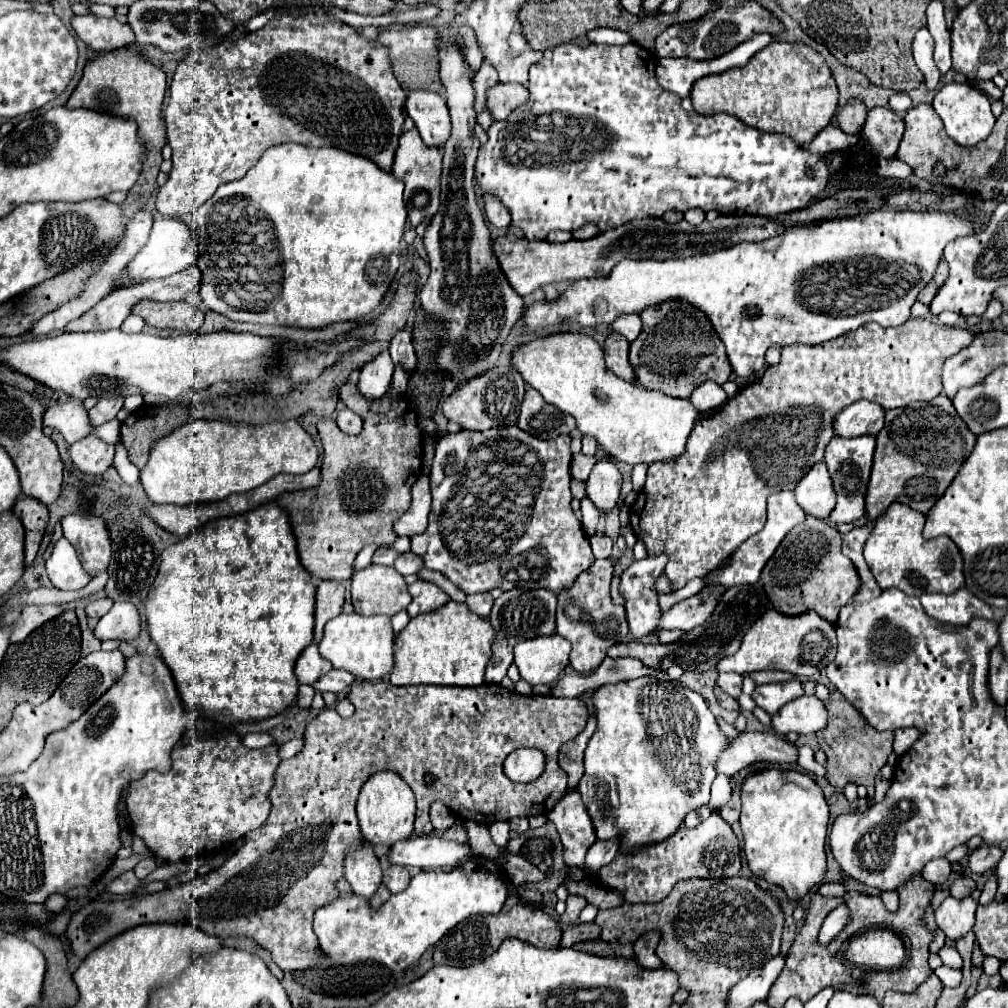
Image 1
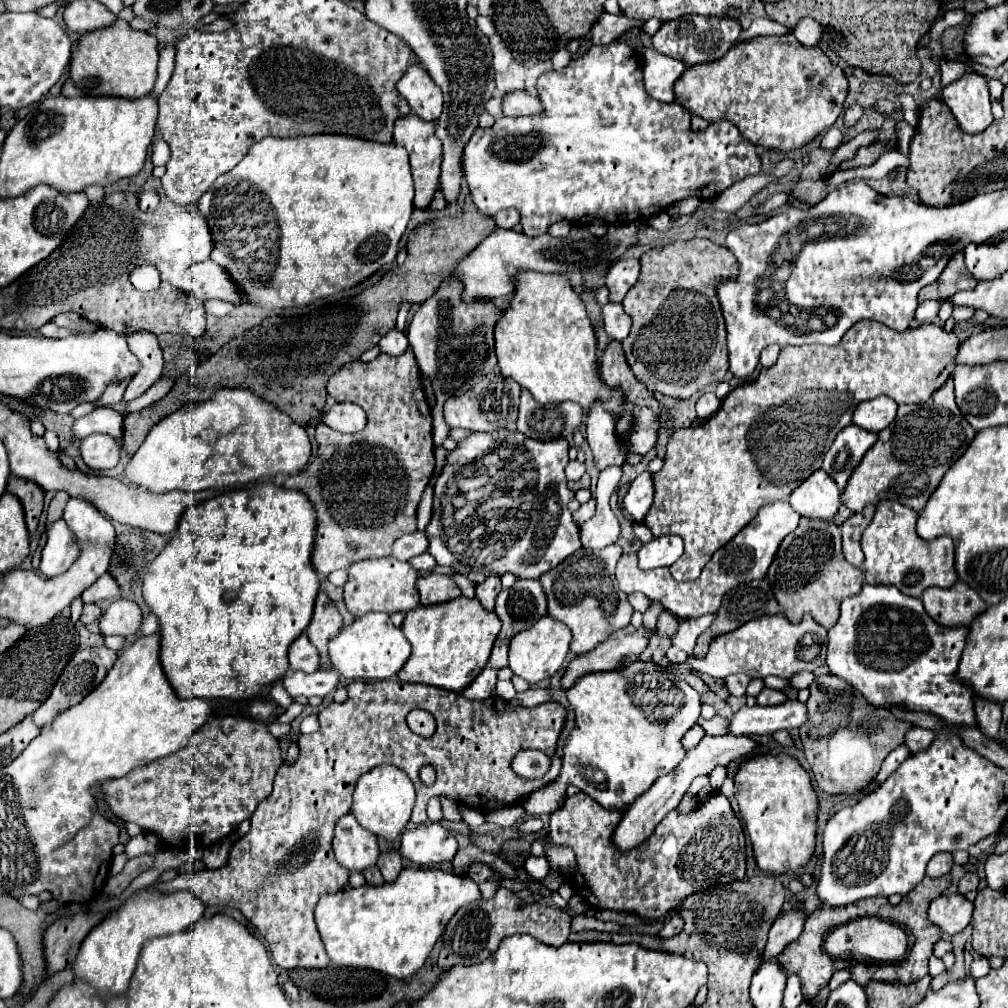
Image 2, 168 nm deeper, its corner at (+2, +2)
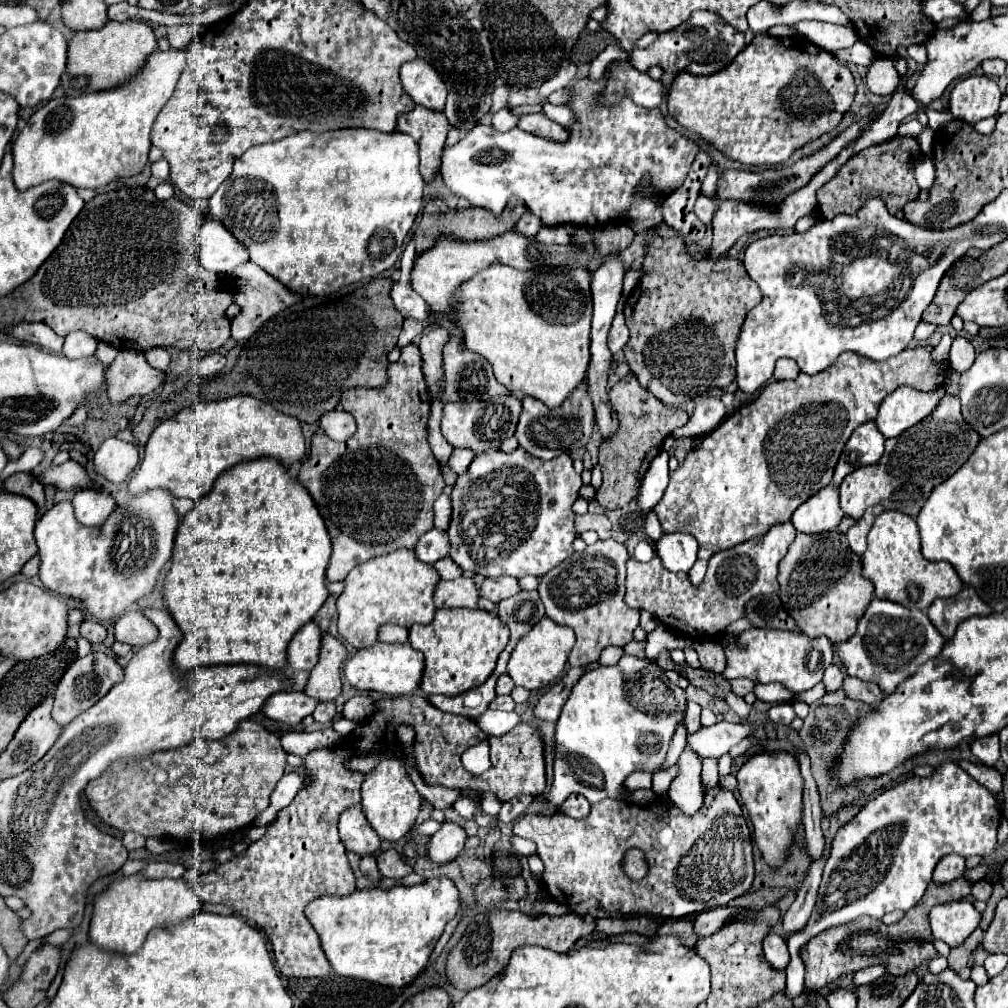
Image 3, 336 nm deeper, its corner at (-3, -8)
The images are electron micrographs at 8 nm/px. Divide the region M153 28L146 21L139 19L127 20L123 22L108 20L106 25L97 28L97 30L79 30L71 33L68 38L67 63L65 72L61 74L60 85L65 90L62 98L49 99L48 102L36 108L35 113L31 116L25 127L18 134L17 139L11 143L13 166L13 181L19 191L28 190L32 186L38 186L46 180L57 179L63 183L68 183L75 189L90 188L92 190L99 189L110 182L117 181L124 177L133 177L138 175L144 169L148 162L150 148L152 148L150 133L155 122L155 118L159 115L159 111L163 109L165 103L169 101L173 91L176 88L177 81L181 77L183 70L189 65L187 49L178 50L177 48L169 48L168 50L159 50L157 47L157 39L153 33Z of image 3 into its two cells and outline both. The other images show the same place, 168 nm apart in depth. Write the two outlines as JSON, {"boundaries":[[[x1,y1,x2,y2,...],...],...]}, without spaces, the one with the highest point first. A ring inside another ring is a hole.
{"boundaries":[[[139,19,123,22,108,20,97,30,79,30,68,38,67,63,60,85,66,96,80,96,123,84,141,69,151,52,157,50,153,28]],[[157,48,149,54,141,69,119,86,80,96,64,95,62,98,49,99,40,105,10,146,14,160,12,176,15,186,19,191,25,191,46,180,57,179,75,189,90,188,95,191,109,185,110,182,141,173,152,148,150,133,155,118,173,95,177,81,188,65,187,49]]]}

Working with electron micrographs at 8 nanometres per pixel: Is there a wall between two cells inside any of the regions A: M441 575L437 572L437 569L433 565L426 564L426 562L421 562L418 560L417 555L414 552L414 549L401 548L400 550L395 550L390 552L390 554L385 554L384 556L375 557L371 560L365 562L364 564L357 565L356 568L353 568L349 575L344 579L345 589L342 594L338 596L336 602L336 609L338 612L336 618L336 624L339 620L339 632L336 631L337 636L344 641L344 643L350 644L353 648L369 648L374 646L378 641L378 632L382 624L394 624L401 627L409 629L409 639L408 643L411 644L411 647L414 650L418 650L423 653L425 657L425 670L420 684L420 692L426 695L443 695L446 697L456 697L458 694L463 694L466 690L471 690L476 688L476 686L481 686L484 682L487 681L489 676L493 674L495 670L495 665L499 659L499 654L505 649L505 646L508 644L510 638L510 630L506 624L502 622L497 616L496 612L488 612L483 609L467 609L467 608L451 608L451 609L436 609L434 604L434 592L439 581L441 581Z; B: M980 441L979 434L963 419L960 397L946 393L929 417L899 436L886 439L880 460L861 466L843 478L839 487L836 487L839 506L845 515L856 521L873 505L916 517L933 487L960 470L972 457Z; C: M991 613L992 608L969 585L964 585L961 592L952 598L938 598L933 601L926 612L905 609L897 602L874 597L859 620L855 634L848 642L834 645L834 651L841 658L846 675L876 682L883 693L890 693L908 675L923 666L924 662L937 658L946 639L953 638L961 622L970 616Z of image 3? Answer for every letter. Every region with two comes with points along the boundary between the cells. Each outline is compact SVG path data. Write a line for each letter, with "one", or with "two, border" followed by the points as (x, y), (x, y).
A: two, border (436, 609), (428, 623), (415, 623), (409, 629)
B: one
C: two, border (926, 612), (930, 623), (942, 637), (946, 638)

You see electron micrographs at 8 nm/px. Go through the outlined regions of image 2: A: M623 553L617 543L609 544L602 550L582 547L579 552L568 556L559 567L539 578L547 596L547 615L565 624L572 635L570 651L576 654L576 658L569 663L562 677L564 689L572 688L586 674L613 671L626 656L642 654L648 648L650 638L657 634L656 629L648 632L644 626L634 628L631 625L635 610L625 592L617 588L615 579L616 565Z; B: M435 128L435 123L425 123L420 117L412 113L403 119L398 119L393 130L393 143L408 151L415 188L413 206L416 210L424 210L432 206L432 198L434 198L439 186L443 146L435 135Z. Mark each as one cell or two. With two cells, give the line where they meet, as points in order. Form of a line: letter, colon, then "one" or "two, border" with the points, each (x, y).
A: two, border (630, 625), (614, 631), (593, 650), (576, 657)
B: one

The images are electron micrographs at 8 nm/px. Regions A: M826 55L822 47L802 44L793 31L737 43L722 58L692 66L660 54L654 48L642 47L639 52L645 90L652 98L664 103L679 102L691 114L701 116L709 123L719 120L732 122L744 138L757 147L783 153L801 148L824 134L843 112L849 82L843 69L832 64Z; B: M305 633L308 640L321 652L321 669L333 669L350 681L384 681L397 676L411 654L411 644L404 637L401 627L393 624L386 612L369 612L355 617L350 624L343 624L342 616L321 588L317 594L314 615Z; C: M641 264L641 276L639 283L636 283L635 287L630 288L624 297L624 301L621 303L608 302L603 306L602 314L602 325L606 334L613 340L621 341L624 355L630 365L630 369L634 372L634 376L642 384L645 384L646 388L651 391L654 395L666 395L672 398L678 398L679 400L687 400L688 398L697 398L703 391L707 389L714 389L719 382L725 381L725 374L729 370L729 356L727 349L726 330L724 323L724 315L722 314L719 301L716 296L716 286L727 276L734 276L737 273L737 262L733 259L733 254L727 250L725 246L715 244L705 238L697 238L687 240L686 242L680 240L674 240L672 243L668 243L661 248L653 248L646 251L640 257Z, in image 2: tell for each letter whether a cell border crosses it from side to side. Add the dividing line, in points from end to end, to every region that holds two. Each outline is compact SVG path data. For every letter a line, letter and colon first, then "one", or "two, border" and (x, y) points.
A: two, border (687, 65), (673, 84), (675, 100)
B: two, border (343, 624), (326, 645), (326, 654), (331, 668)
C: two, border (621, 303), (623, 309), (631, 317), (629, 331), (622, 341)

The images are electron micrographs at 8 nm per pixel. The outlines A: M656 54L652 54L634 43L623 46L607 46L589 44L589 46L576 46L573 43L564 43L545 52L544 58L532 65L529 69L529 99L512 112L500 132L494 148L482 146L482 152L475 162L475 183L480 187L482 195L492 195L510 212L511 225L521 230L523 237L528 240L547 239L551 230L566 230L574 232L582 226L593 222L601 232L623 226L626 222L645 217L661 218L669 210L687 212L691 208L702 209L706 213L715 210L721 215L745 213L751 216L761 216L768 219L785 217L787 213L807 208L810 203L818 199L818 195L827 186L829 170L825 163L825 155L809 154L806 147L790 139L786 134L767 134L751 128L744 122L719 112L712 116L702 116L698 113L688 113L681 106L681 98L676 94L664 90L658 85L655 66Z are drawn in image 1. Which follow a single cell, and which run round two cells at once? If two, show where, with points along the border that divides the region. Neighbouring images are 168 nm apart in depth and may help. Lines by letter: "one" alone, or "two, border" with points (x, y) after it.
A: one

